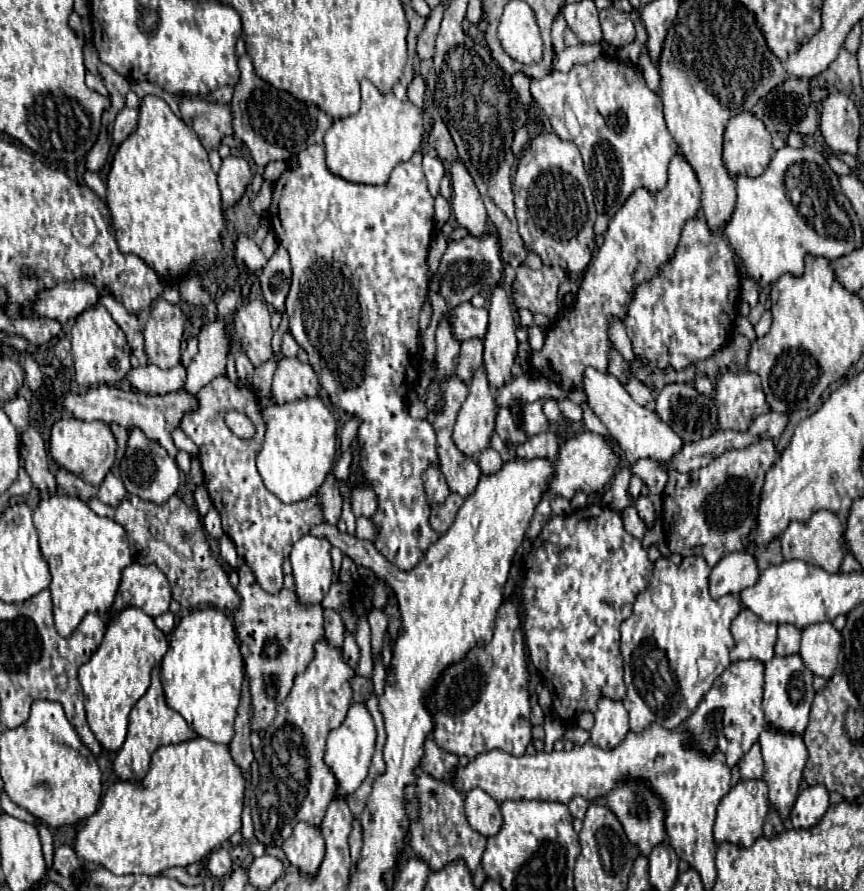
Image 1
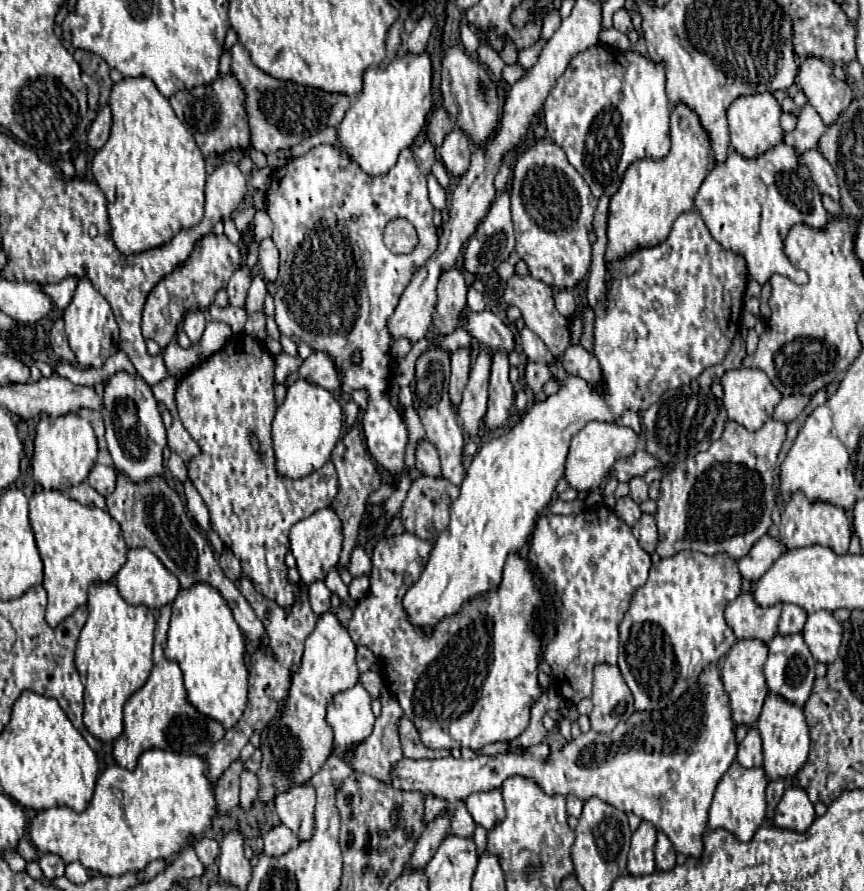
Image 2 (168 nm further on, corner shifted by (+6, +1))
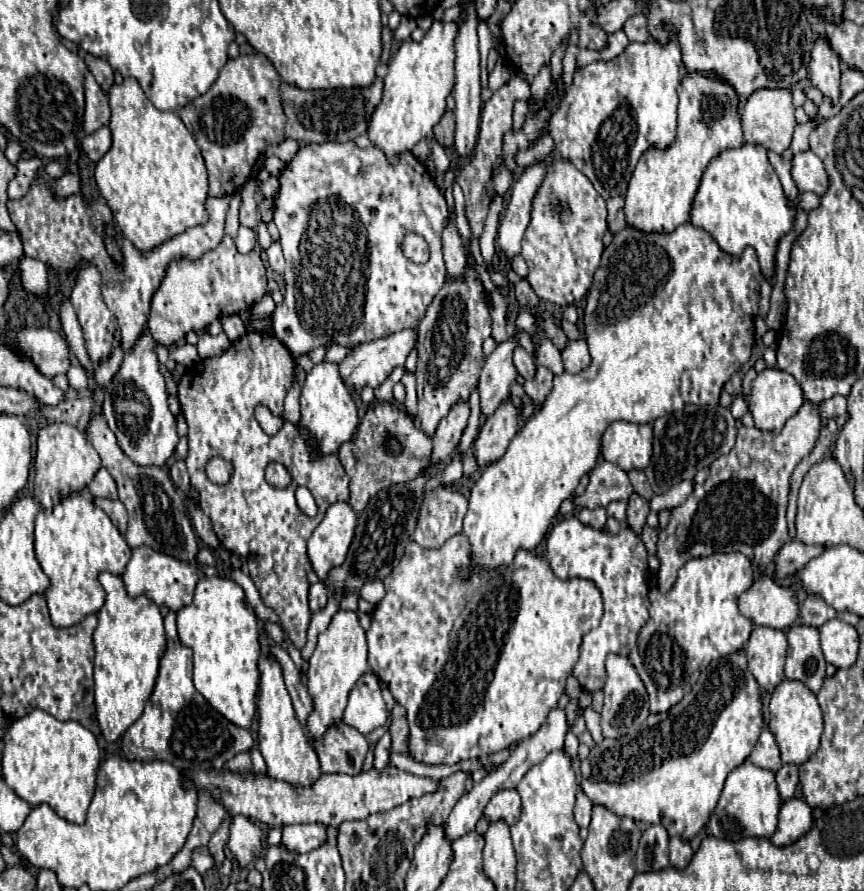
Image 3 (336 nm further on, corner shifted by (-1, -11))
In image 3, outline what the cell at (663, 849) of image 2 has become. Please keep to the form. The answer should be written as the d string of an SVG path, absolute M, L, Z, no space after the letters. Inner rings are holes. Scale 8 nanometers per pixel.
M680 837L670 839L670 865L674 869L684 869L692 859L692 849L690 843L680 841Z

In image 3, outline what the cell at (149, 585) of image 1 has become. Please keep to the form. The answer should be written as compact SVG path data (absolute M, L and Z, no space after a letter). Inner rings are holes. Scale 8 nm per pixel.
M140 547L132 551L132 559L126 565L126 571L122 573L122 581L126 585L126 591L130 597L148 597L158 607L168 607L170 611L180 611L184 605L192 603L192 593L196 589L196 581L200 579L198 567L188 565L184 561L176 561L174 557L156 553L154 549Z

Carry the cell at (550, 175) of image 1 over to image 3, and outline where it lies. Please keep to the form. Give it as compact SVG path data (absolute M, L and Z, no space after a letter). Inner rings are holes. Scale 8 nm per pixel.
M558 159L548 165L548 173L532 201L532 217L522 239L522 257L528 265L528 283L534 293L560 307L584 299L602 259L602 237L606 227L606 201L596 193L570 161Z

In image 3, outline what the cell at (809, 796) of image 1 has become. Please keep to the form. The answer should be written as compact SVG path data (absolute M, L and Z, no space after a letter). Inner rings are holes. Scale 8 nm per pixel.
M788 799L782 803L778 815L778 827L772 835L772 843L778 847L792 845L812 829L812 809L804 799Z

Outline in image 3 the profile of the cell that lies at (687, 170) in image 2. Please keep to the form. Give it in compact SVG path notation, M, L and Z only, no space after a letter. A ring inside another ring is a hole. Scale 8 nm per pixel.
M698 73L684 75L676 141L664 151L650 149L640 157L626 193L624 215L628 227L644 233L672 233L678 225L690 219L694 195L710 161L722 151L744 143L738 111L740 105L736 93L726 81L708 79Z

